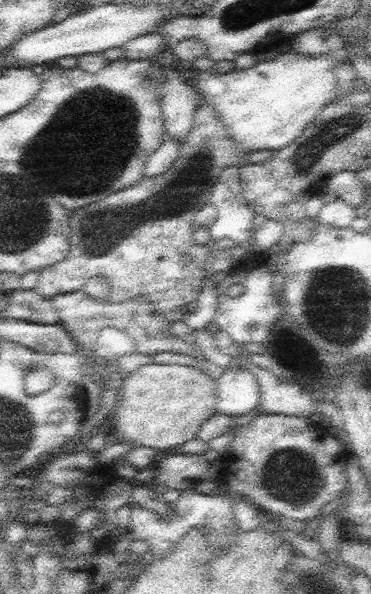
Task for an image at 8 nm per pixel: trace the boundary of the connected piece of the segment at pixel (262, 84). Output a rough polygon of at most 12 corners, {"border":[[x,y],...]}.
{"border":[[344,34],[232,72],[195,71],[244,149],[279,150],[334,100]]}

